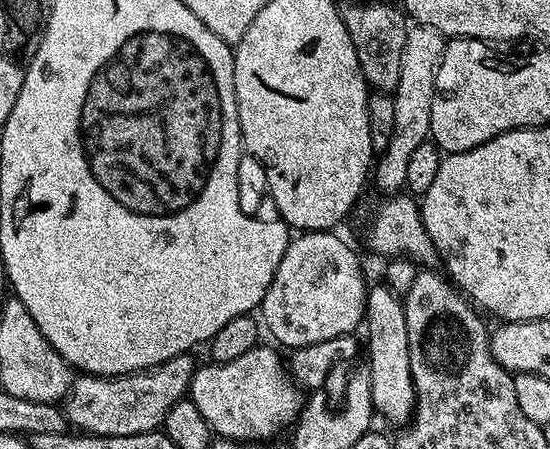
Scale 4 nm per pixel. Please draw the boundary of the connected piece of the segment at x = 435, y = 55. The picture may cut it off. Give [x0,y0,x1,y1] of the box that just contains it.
[375,25,447,193]

